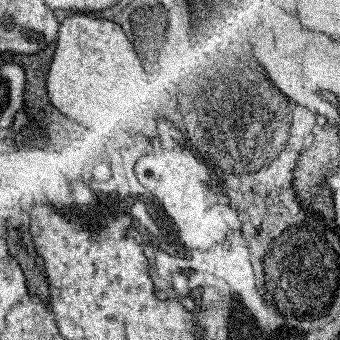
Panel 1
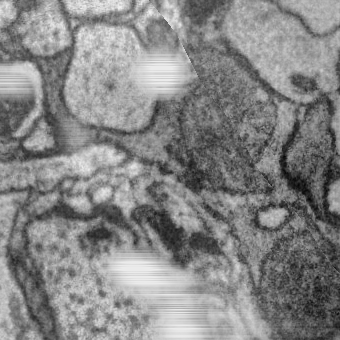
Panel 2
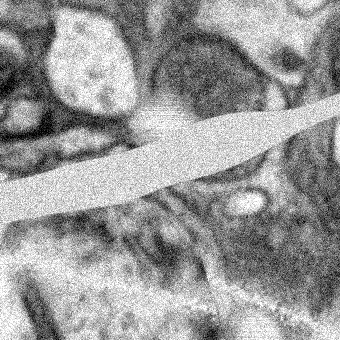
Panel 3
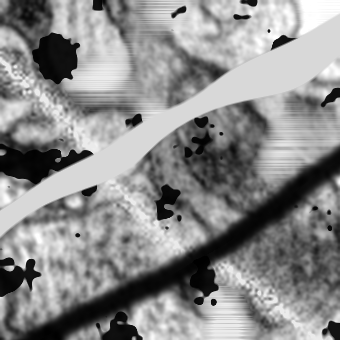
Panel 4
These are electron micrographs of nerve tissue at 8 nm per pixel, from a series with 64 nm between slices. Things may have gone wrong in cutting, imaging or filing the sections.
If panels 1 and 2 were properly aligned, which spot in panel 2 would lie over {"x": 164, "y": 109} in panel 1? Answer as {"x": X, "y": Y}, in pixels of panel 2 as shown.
{"x": 169, "y": 130}

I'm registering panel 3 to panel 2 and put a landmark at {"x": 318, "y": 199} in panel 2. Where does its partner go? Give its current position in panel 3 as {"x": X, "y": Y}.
{"x": 316, "y": 215}

